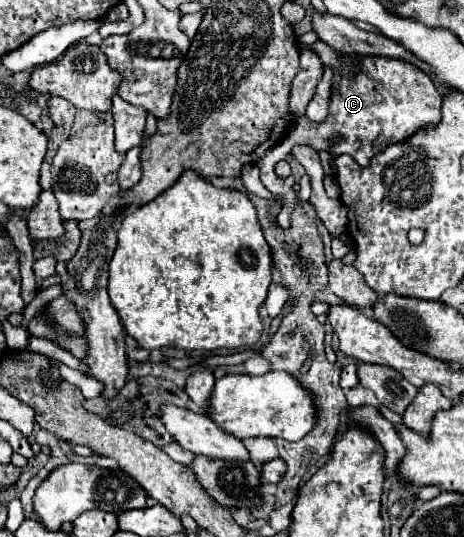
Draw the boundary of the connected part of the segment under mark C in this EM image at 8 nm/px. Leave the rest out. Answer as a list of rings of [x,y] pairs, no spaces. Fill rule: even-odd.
[[[337,52],[337,62],[335,62],[335,68],[339,70],[341,78],[339,78],[339,84],[331,90],[331,102],[329,102],[329,116],[323,120],[323,122],[311,122],[307,116],[301,116],[301,118],[295,118],[293,120],[293,126],[291,126],[291,132],[287,134],[287,138],[283,138],[279,144],[275,144],[273,148],[269,148],[265,152],[265,156],[257,162],[259,170],[261,170],[261,182],[267,190],[271,190],[275,196],[283,196],[283,210],[281,214],[277,216],[277,222],[279,226],[285,228],[285,210],[291,212],[295,208],[295,192],[291,190],[293,184],[287,184],[285,180],[279,180],[277,174],[273,172],[275,170],[275,164],[279,160],[283,160],[291,148],[295,144],[307,144],[307,146],[313,146],[315,150],[325,150],[329,154],[349,154],[355,158],[355,162],[359,166],[369,166],[369,158],[377,152],[381,152],[385,146],[393,144],[393,142],[401,142],[405,138],[409,138],[417,128],[425,126],[425,124],[437,124],[441,120],[441,102],[443,102],[443,96],[441,92],[435,88],[435,84],[431,82],[431,78],[427,78],[427,74],[415,64],[409,64],[405,60],[399,60],[399,58],[385,58],[385,56],[349,56],[349,54],[339,54]],[[353,64],[359,66],[361,72],[357,72],[355,76],[345,76],[345,70],[349,70]]]

